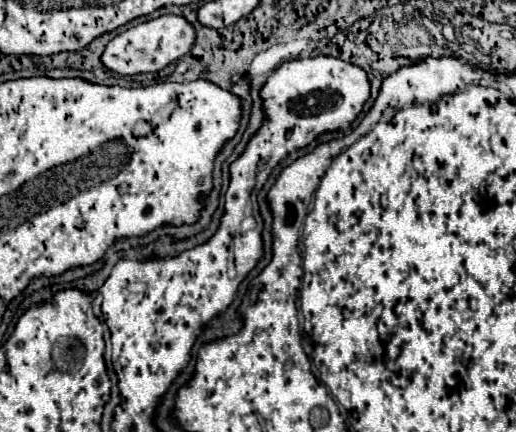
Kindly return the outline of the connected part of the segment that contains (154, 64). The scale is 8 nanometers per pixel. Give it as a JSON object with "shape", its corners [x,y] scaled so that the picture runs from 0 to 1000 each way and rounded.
{"shape":[[[308,37],[308,42],[266,56],[250,69],[234,74],[231,83],[223,83],[207,102],[196,139],[211,162],[258,176],[258,171],[273,171],[273,167],[316,162],[324,148],[343,144],[351,130],[359,130],[374,106],[378,106],[374,56],[366,56],[355,37]]]}

